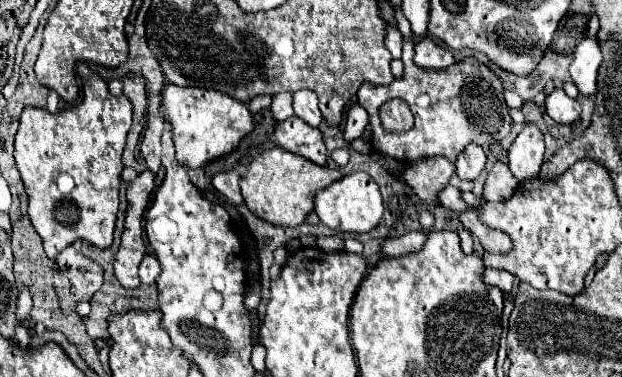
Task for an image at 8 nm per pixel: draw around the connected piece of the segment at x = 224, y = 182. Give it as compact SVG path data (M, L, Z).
M229 170L229 172L221 172L217 176L213 176L213 186L217 192L221 192L231 204L245 204L243 196L241 196L241 188L239 188L239 180L241 174L237 170Z

